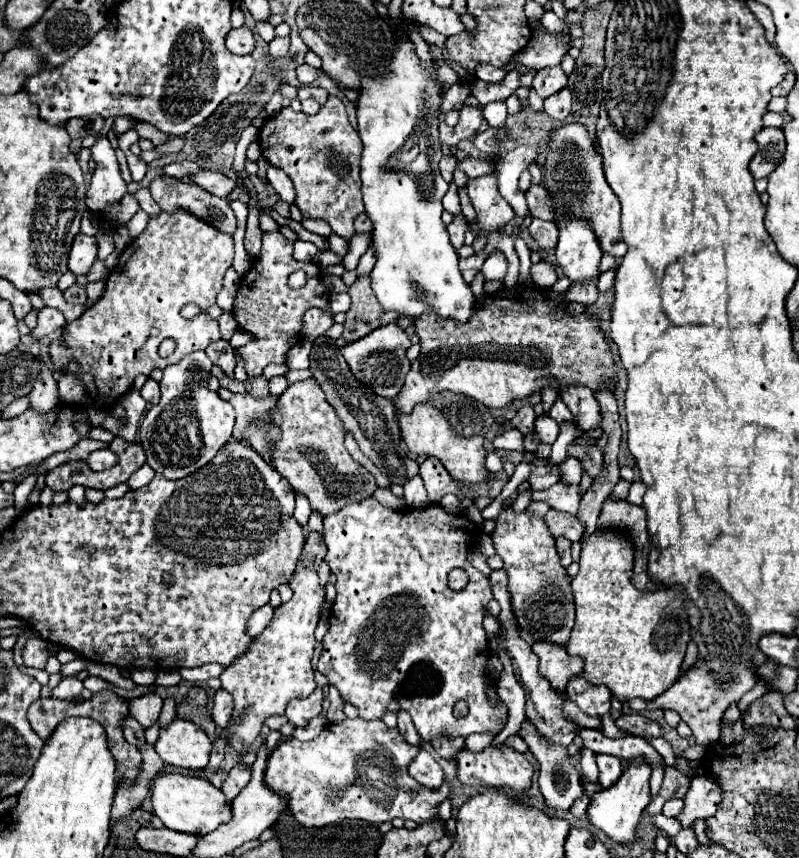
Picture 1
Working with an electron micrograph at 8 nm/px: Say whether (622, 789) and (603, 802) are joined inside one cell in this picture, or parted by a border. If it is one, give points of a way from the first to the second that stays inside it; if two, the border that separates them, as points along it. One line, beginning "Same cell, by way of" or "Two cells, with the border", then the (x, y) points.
Same cell, by way of (614, 801)

